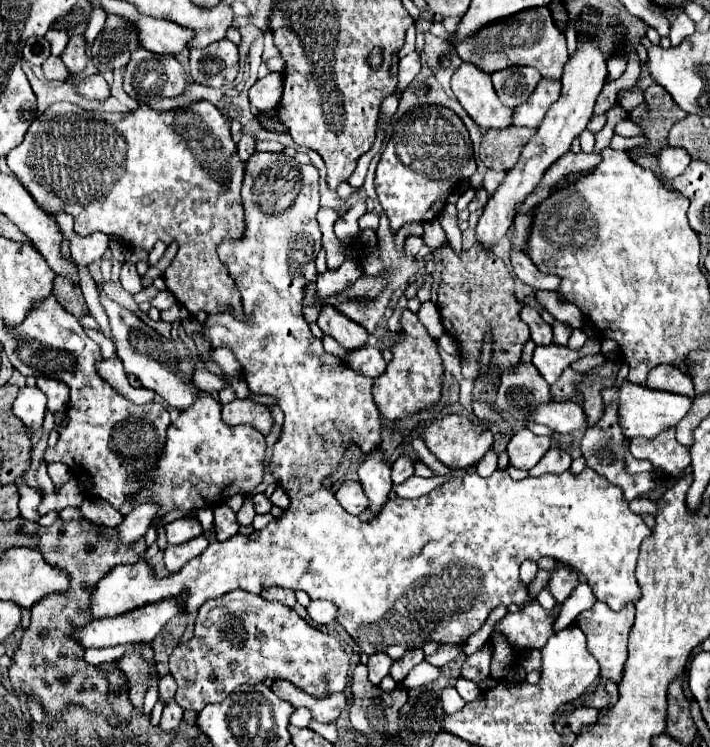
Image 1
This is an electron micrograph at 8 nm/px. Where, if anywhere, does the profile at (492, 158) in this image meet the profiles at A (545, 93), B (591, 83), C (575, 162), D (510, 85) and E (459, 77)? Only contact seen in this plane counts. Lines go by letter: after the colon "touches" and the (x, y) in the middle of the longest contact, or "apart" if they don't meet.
A: touches (523, 126)
B: touches (522, 150)
C: apart
D: apart
E: touches (499, 128)

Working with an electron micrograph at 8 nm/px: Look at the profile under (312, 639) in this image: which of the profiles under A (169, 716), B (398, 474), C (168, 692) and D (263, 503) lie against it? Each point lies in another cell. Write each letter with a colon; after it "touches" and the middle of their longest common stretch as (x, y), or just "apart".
A: touches (179, 703)
B: apart
C: touches (175, 682)
D: apart

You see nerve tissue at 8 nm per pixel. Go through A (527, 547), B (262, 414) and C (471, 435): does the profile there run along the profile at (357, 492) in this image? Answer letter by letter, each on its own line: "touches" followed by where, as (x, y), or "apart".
A: touches (343, 507)
B: apart
C: apart

